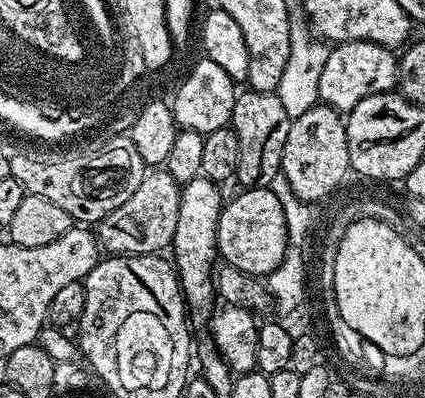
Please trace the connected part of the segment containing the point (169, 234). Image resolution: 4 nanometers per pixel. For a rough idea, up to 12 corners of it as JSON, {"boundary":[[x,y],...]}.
{"boundary":[[164,168],[96,223],[102,251],[173,245],[181,186]]}

